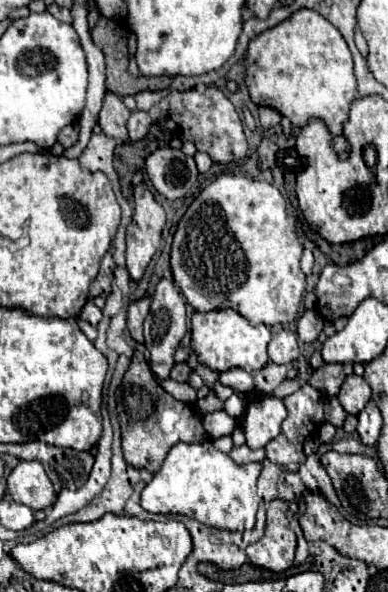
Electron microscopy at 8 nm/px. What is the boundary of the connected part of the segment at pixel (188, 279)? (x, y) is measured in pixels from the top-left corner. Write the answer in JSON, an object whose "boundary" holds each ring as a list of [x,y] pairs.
{"boundary":[[[222,173],[199,193],[177,225],[171,249],[173,281],[197,311],[231,307],[249,323],[271,327],[293,321],[301,307],[305,293],[305,275],[299,269],[301,255],[303,245],[295,233],[295,223],[285,213],[285,199],[279,189],[264,180]]]}

